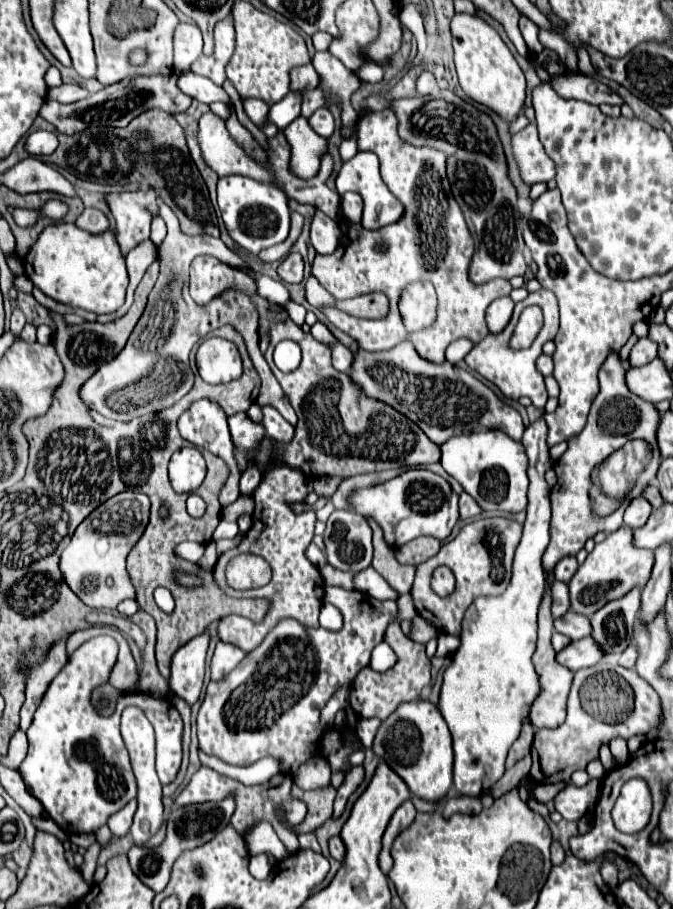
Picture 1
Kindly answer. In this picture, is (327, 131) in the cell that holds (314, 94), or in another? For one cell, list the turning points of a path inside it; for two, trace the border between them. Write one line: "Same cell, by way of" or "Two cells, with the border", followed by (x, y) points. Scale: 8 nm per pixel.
Two cells, with the border (308, 119), (317, 109), (324, 106), (329, 107)

